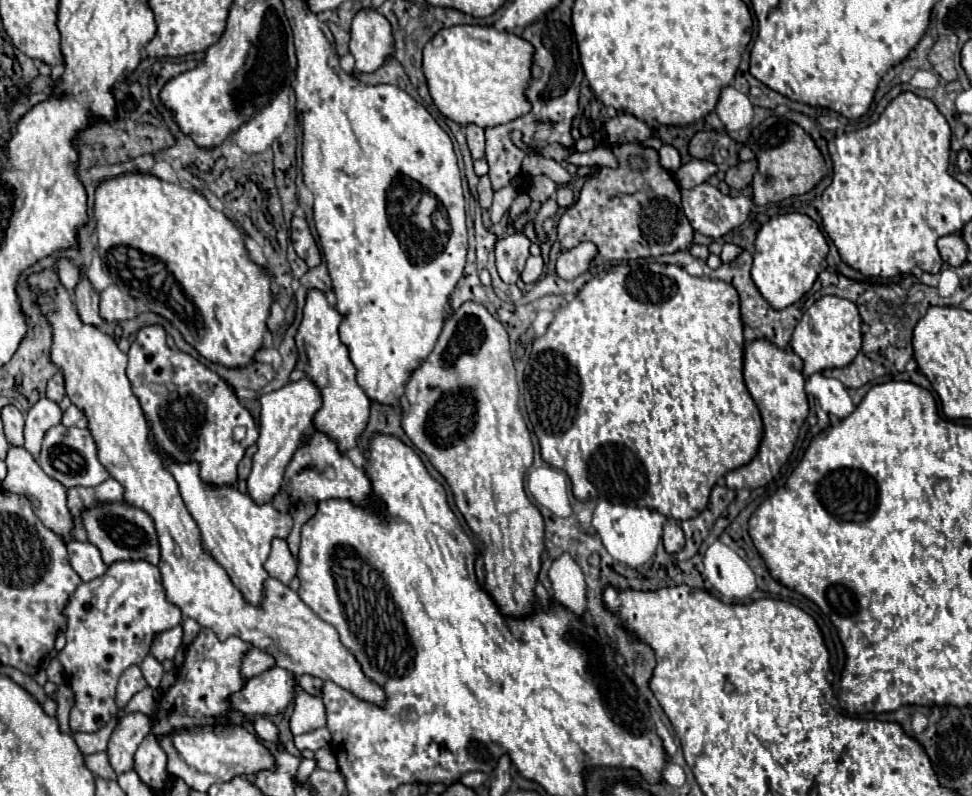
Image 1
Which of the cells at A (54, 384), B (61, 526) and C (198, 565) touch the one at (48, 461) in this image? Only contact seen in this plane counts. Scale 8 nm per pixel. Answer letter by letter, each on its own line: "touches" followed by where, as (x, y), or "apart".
A: apart
B: touches (49, 475)
C: touches (97, 452)

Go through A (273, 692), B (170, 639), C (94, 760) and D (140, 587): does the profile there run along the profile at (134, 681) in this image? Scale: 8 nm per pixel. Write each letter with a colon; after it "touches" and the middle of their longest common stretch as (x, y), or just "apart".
A: apart
B: apart
C: apart
D: touches (118, 682)

